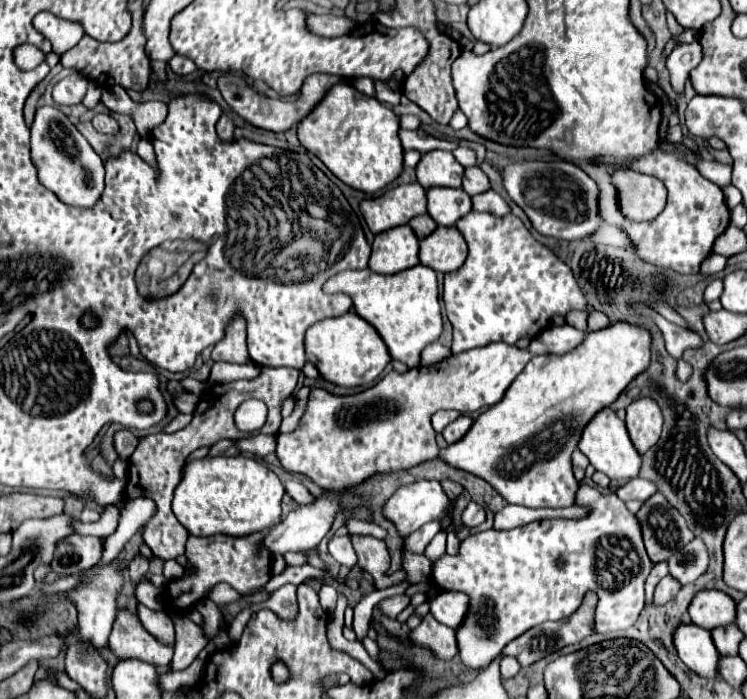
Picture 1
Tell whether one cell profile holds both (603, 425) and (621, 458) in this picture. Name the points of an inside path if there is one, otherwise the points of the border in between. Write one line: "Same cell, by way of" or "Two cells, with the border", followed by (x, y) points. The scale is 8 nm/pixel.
Same cell, by way of (618, 458)

